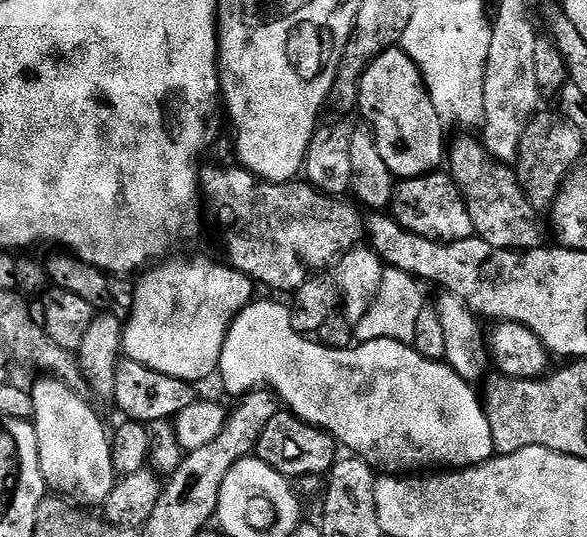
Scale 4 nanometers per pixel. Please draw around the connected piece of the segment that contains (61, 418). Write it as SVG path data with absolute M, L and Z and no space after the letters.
M39 377L35 387L30 388L35 406L34 425L39 442L39 464L43 482L52 492L74 501L87 509L99 509L106 503L109 493L113 493L117 482L115 466L111 460L111 439L109 431L103 428L99 415L83 400L80 392L69 389L61 381L50 377Z

